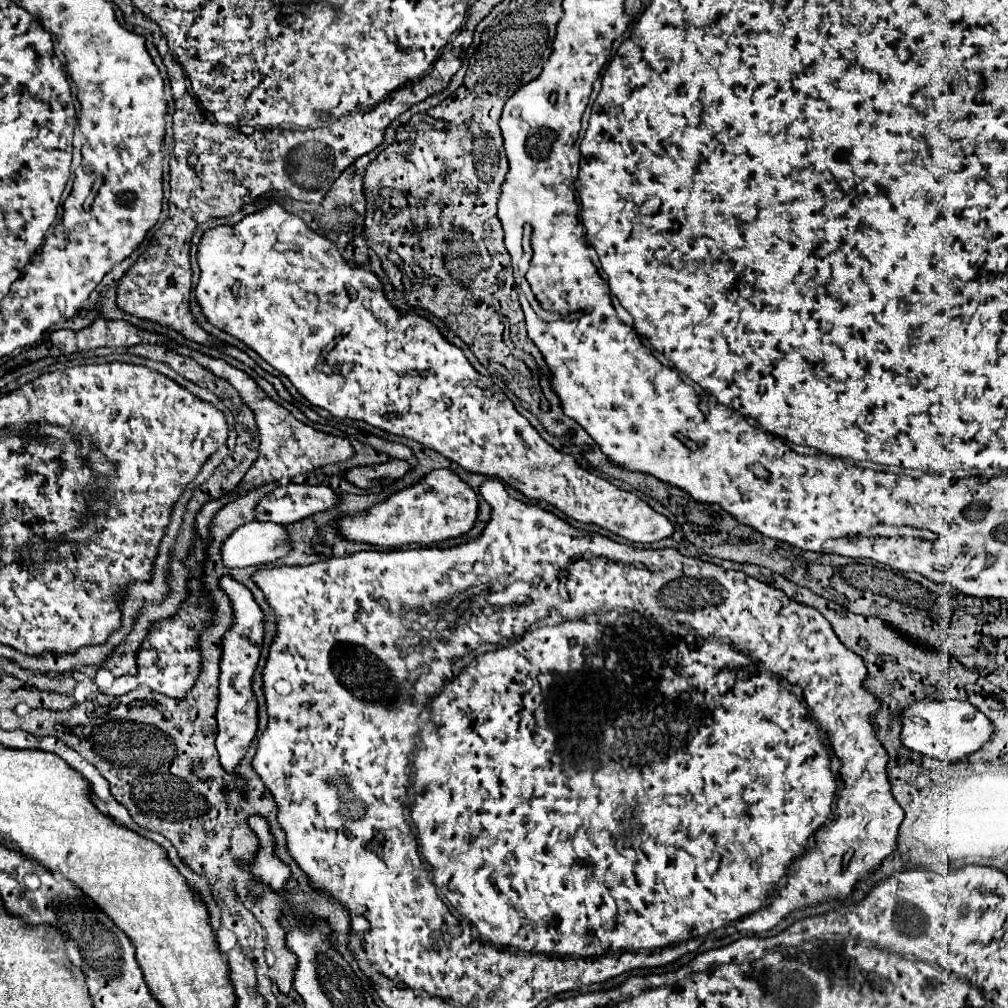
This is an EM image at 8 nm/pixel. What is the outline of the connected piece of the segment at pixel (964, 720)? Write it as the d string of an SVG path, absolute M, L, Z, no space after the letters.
M928 697L918 699L902 711L900 721L902 721L900 739L908 749L928 757L936 757L946 763L956 763L966 755L978 751L994 733L994 727L984 713L980 713L972 703L956 699L946 701L936 701Z

